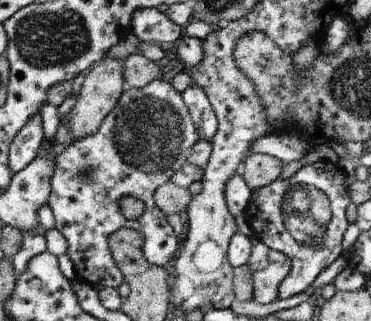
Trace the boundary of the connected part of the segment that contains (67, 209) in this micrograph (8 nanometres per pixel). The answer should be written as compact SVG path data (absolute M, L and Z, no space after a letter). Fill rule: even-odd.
M156 77L142 88L126 87L116 109L105 118L95 135L70 143L56 156L47 203L55 218L55 228L68 241L67 254L74 265L76 278L97 291L108 287L116 289L125 281L125 275L113 261L109 249L109 237L122 227L139 230L145 238L143 246L146 258L156 266L166 268L178 250L178 236L166 222L166 214L157 206L156 192L173 178L182 165L189 162L190 153L200 138L198 126L194 124L194 118L184 101L184 94L174 89L168 77ZM83 170L90 170L90 175L83 175ZM127 196L138 198L146 204L146 210L138 220L126 220L122 214L119 203Z

